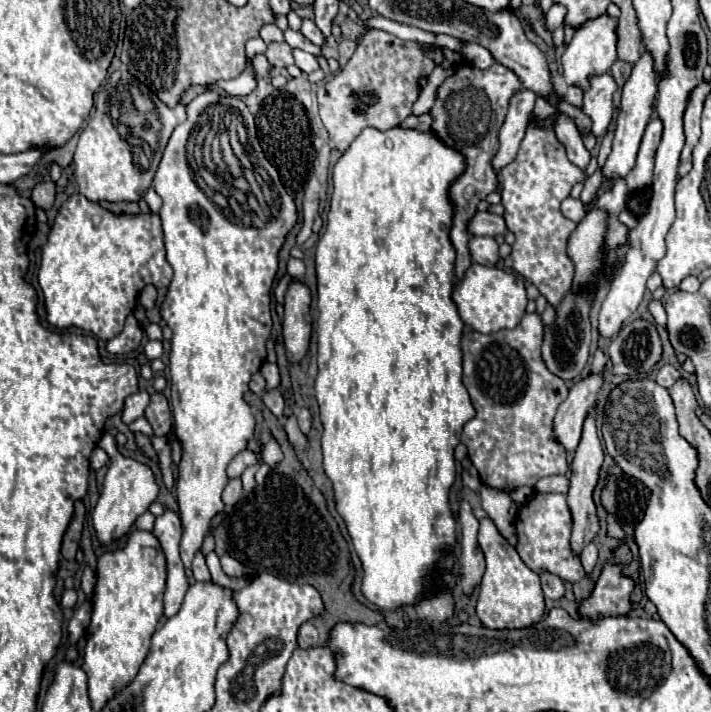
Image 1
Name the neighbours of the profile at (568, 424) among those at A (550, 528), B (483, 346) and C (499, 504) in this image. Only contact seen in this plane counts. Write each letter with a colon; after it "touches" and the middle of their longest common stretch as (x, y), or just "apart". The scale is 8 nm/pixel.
A: apart
B: touches (552, 426)
C: apart

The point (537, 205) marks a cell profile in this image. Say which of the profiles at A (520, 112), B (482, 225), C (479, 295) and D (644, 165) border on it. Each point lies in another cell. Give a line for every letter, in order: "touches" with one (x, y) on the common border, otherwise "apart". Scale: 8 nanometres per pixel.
A: touches (518, 149)
B: touches (504, 222)
C: touches (516, 274)
D: apart

